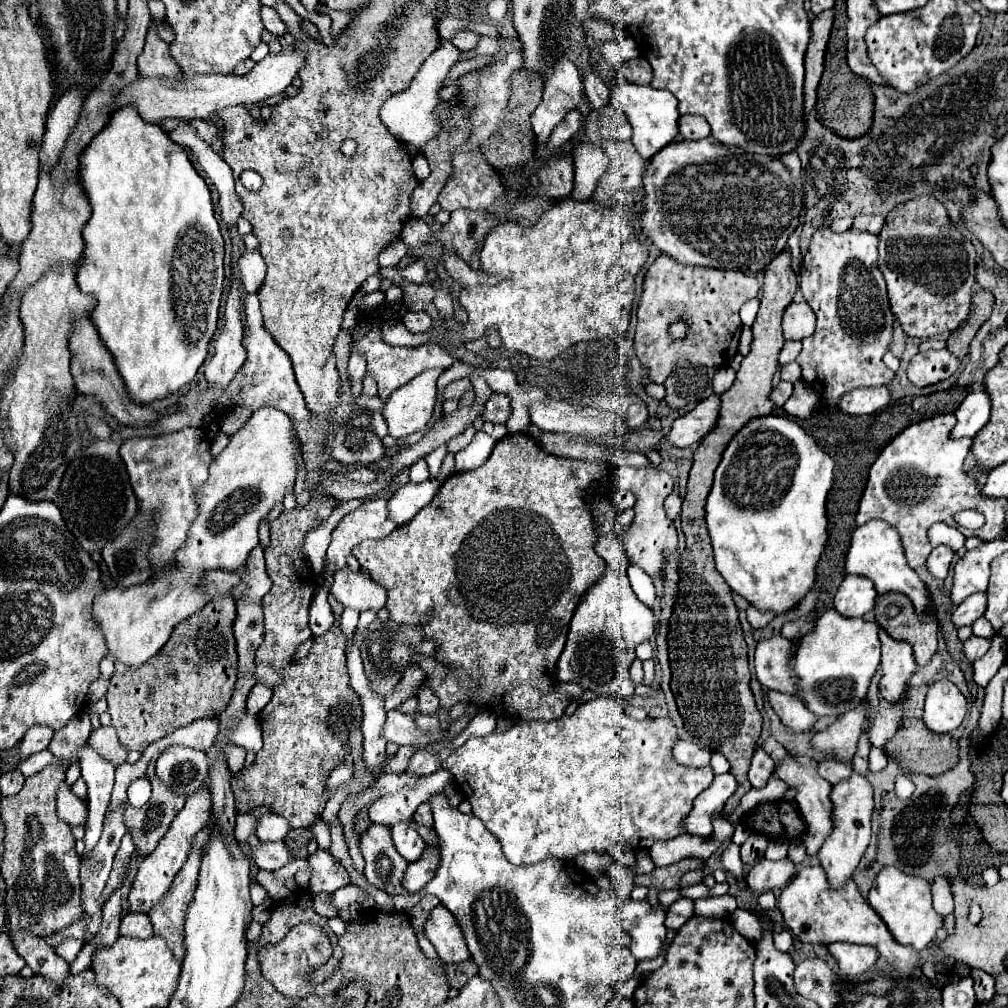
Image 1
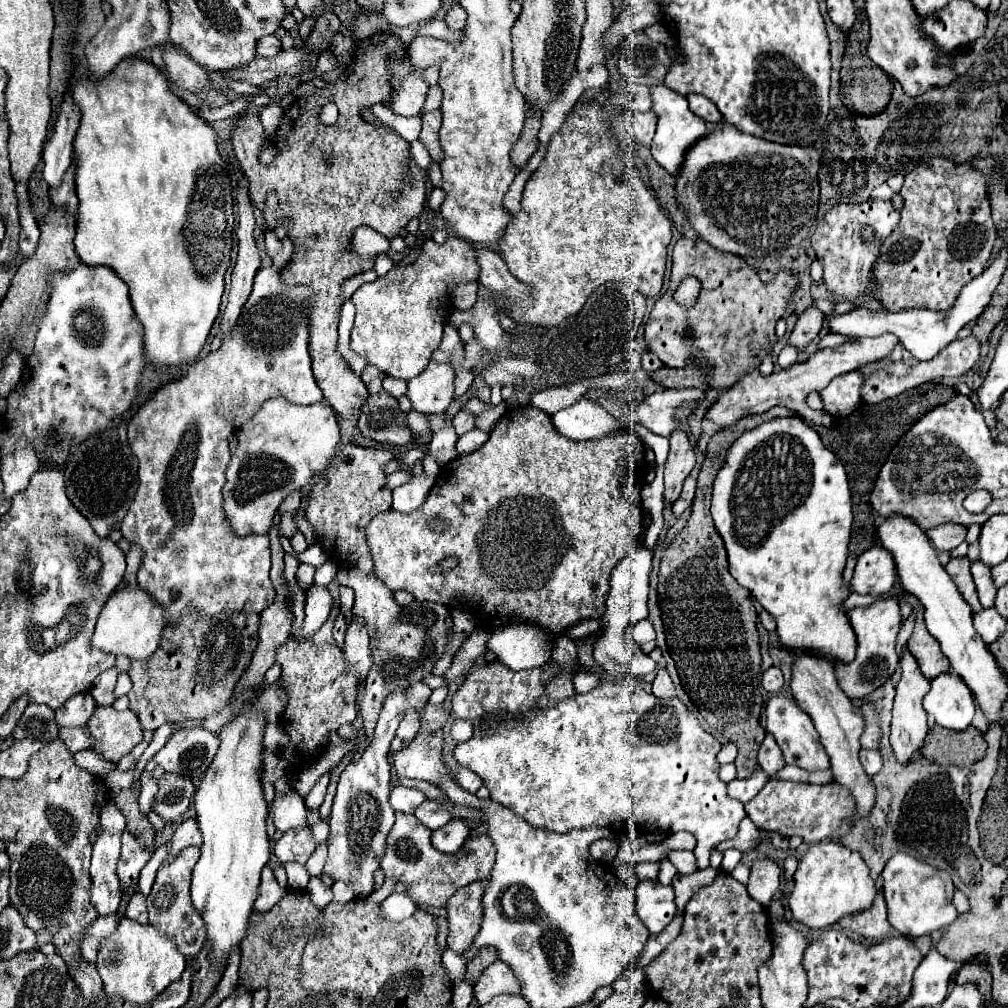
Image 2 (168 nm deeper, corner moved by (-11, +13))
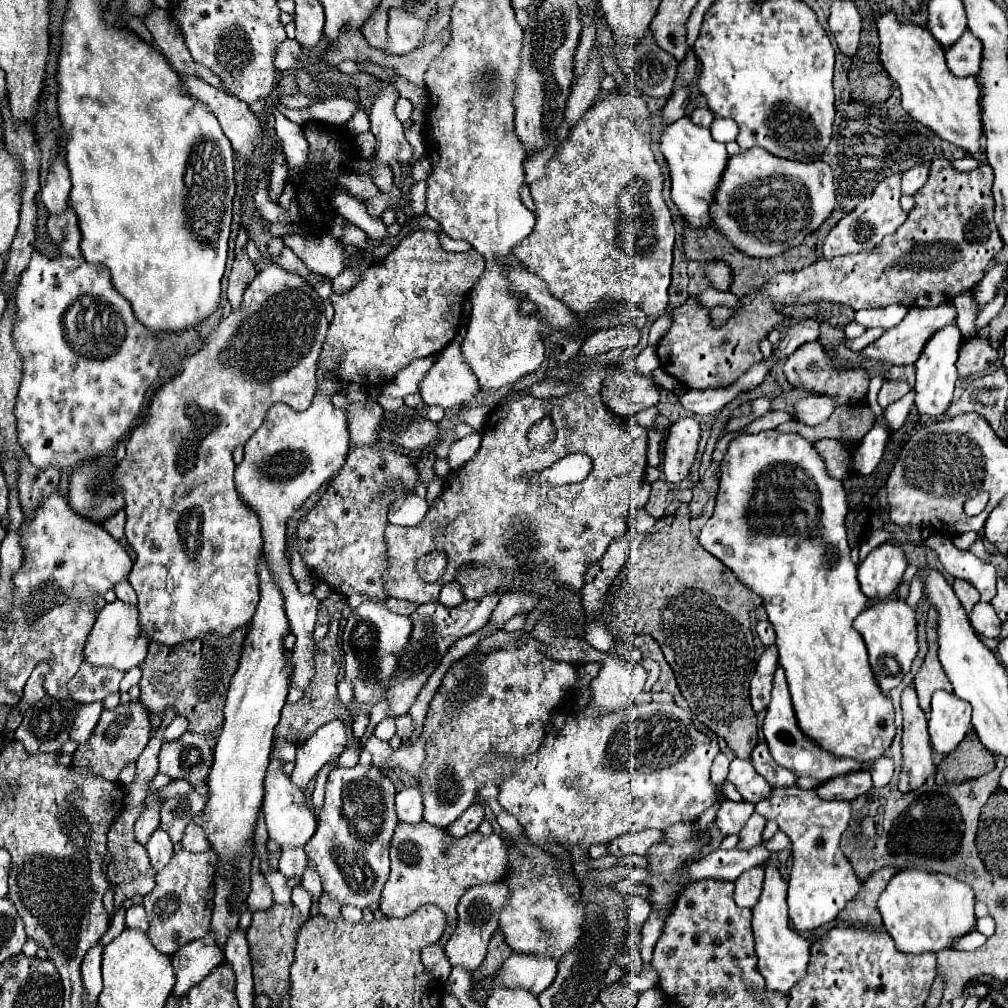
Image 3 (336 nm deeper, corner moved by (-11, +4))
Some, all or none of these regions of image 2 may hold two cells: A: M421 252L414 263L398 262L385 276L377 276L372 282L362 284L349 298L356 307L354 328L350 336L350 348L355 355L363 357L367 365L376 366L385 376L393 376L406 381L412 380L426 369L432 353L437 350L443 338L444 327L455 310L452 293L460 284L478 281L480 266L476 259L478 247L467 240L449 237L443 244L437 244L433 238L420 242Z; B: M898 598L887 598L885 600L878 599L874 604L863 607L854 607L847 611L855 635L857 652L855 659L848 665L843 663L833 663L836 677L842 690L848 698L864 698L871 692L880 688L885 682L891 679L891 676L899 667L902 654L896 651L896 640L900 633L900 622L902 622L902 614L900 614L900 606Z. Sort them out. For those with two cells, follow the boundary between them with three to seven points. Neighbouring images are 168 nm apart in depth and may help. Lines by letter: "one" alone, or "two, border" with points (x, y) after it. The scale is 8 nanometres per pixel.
A: one
B: one

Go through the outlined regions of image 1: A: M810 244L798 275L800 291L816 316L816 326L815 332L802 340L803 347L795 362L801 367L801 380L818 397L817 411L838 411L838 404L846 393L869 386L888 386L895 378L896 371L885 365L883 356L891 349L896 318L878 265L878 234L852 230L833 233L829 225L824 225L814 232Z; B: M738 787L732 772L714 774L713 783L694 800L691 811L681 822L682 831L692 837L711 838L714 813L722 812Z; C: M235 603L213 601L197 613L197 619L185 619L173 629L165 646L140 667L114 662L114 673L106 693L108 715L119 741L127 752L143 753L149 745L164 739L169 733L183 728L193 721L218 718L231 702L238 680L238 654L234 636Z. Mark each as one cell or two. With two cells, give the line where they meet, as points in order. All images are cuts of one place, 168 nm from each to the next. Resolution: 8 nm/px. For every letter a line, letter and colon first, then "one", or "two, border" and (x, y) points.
A: one
B: one
C: one

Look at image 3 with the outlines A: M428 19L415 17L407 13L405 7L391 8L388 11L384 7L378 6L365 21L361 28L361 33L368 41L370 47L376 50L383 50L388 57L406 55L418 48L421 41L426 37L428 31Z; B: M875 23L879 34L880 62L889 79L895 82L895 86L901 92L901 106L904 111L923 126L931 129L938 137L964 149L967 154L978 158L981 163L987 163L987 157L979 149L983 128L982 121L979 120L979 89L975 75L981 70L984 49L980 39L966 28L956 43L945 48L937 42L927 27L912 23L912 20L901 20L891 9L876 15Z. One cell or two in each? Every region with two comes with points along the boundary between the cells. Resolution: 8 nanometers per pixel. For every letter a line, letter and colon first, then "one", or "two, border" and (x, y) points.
A: two, border (389, 10), (386, 30), (383, 49)
B: two, border (945, 48), (945, 61), (951, 70), (959, 75), (972, 74), (974, 76)

